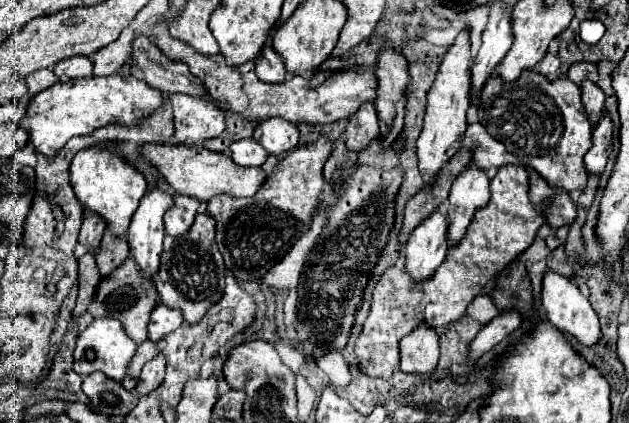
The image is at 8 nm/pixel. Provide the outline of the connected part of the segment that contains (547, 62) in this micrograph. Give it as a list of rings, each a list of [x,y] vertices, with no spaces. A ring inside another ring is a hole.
[[[546,54],[544,60],[540,62],[540,70],[538,72],[542,72],[542,76],[546,76],[548,80],[554,80],[554,78],[560,76],[558,70],[560,70],[560,60],[556,58],[556,54]]]

